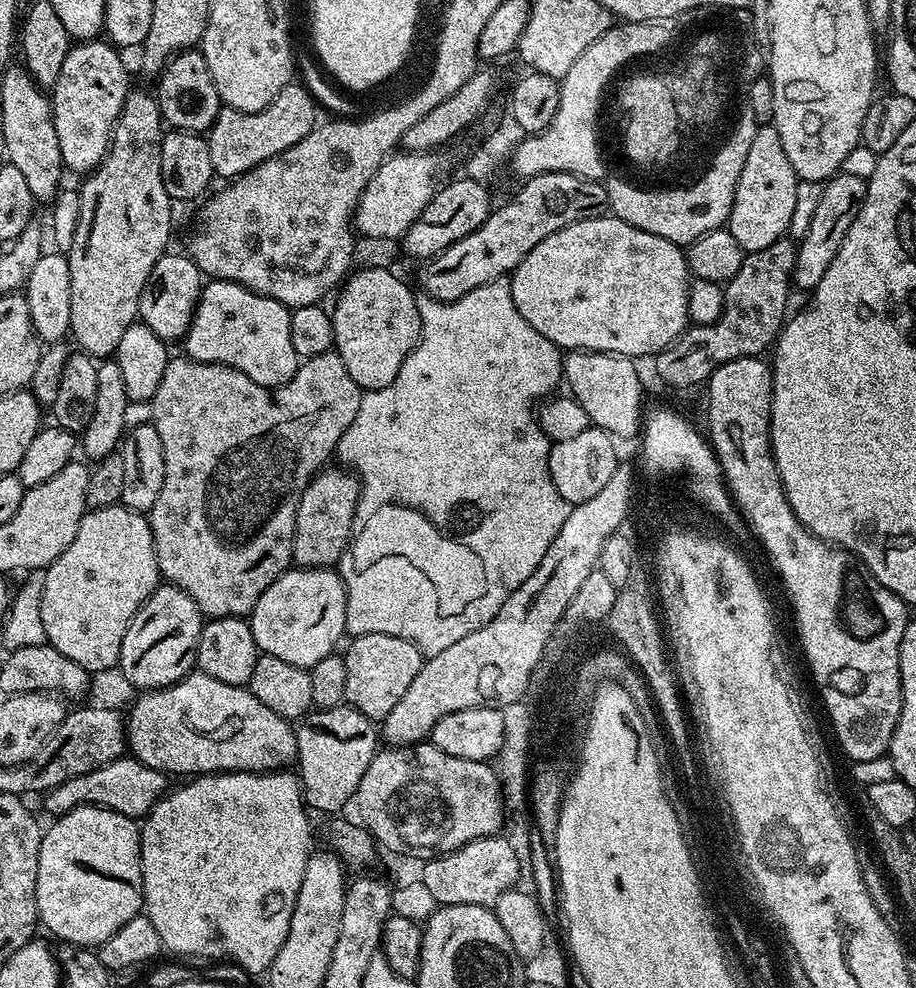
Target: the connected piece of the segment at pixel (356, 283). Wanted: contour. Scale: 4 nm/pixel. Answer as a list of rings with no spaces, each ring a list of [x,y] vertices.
[[[364,268],[355,272],[343,281],[340,297],[330,308],[334,350],[342,362],[346,362],[346,371],[362,390],[390,386],[402,368],[402,362],[406,362],[420,340],[416,296],[394,273],[384,268]]]

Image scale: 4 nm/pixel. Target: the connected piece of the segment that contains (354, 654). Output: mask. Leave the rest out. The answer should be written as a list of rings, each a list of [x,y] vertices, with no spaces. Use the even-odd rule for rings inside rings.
[[[390,634],[357,636],[351,643],[348,652],[343,653],[346,662],[344,699],[347,707],[357,708],[374,722],[382,722],[386,714],[394,710],[402,694],[406,694],[410,682],[414,682],[414,674],[418,674],[422,663],[422,653],[418,646],[406,642],[406,638],[394,638]]]

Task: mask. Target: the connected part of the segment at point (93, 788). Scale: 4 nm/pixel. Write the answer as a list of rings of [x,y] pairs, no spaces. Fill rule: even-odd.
[[[125,754],[119,760],[106,762],[106,766],[102,766],[98,770],[90,770],[90,774],[78,774],[78,778],[70,778],[66,782],[54,786],[50,791],[43,793],[42,800],[44,800],[45,810],[52,818],[65,816],[70,809],[85,804],[92,804],[95,808],[109,808],[118,814],[126,814],[133,818],[143,818],[160,801],[161,796],[169,791],[170,783],[168,784],[168,780],[169,777],[165,773],[154,770],[150,766],[138,762],[131,755]]]

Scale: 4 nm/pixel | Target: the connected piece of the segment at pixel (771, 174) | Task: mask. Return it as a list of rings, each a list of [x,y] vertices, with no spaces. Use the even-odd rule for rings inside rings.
[[[775,124],[759,125],[754,134],[754,143],[746,153],[746,166],[742,166],[742,175],[738,177],[734,206],[726,225],[728,232],[734,234],[734,242],[738,242],[744,253],[766,250],[766,246],[774,246],[774,242],[789,235],[797,181],[796,171],[794,166],[790,166],[790,158],[786,158],[786,149],[782,147],[782,138],[778,138]]]

